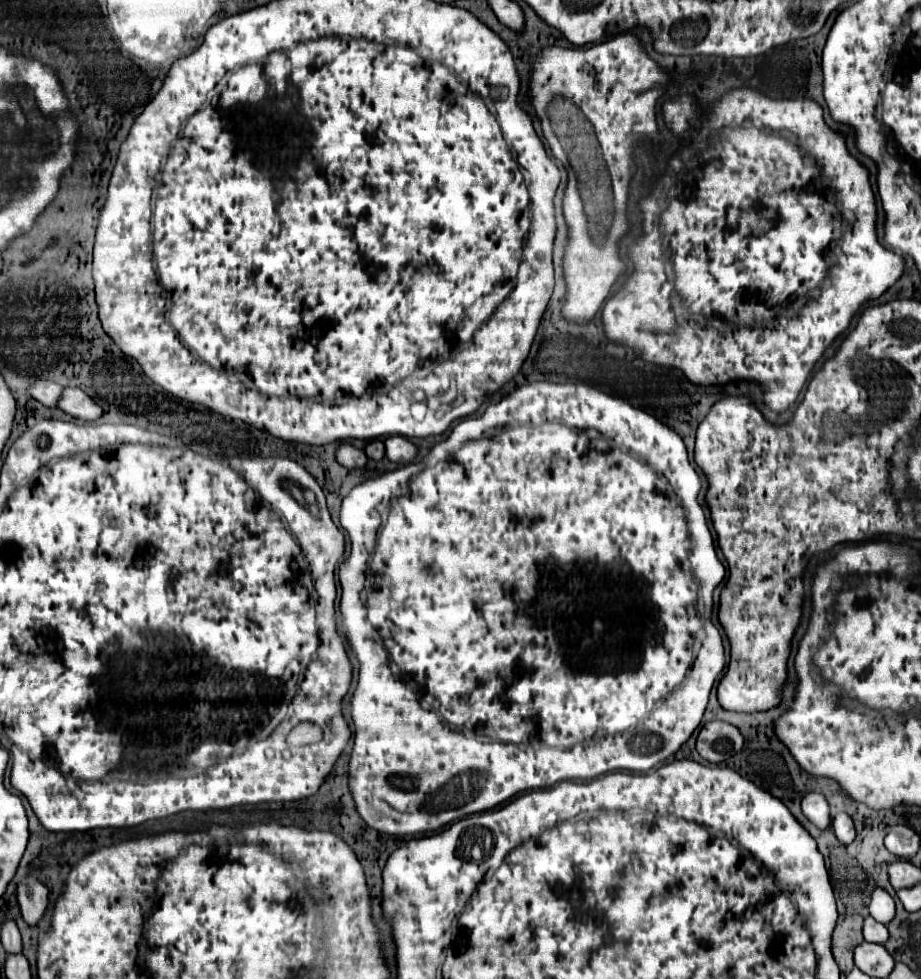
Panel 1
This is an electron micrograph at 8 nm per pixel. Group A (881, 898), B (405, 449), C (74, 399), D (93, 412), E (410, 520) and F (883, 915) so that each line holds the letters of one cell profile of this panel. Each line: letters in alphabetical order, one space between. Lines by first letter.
A F
B
C D
E

